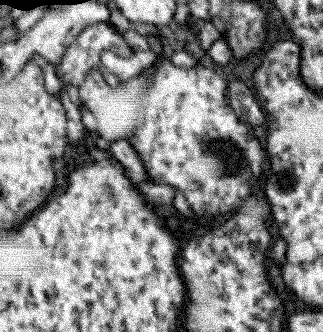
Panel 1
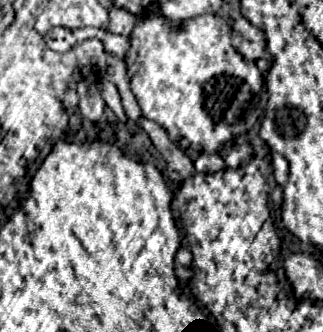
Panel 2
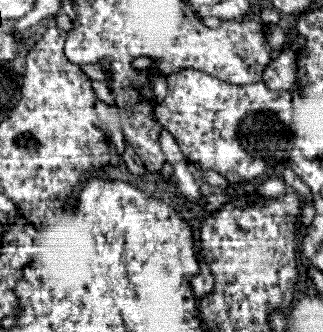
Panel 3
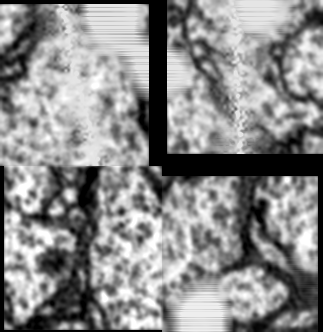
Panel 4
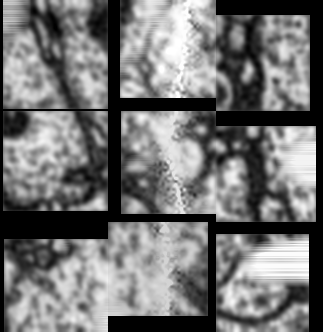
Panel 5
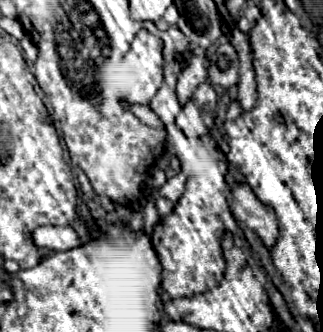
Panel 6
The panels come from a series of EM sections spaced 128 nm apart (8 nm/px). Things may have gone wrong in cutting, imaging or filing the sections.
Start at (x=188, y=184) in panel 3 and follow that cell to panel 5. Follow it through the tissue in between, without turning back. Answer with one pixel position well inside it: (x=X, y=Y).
(x=187, y=161)

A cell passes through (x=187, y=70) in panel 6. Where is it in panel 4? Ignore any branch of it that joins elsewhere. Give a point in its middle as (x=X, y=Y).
(x=57, y=210)

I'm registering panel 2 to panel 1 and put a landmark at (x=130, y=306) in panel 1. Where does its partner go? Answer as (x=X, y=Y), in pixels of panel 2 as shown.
(x=135, y=247)

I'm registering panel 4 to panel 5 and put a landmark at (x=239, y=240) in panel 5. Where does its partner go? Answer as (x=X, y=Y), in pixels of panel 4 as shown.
(x=226, y=244)

